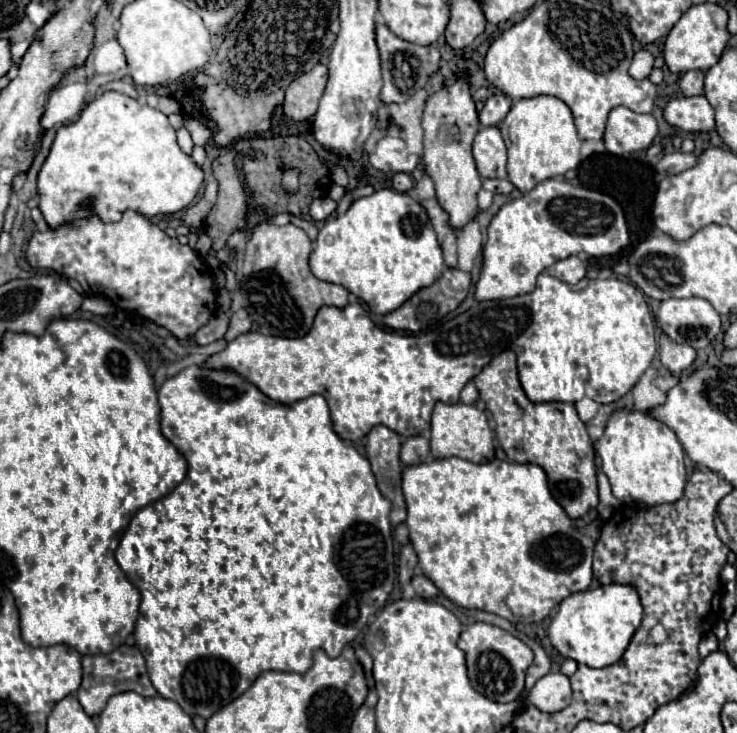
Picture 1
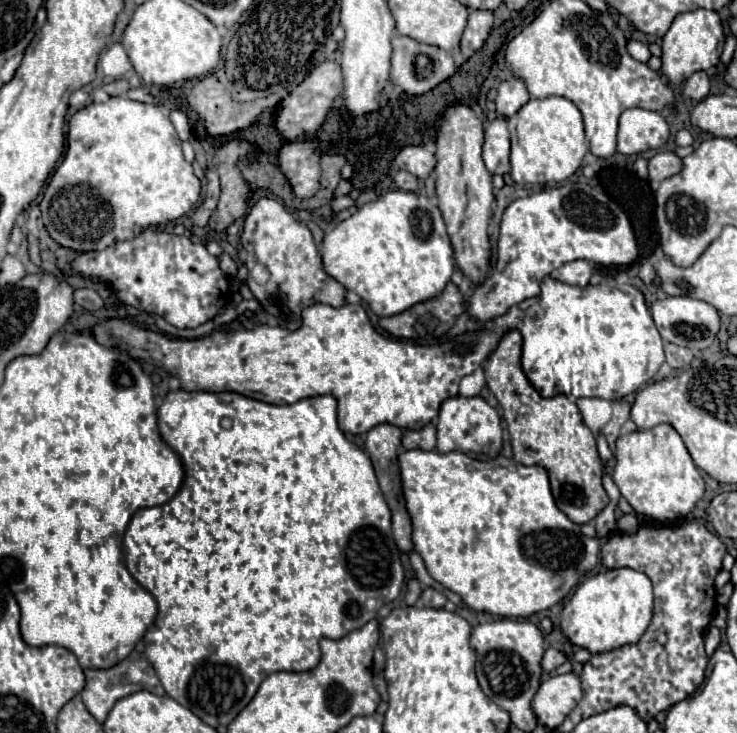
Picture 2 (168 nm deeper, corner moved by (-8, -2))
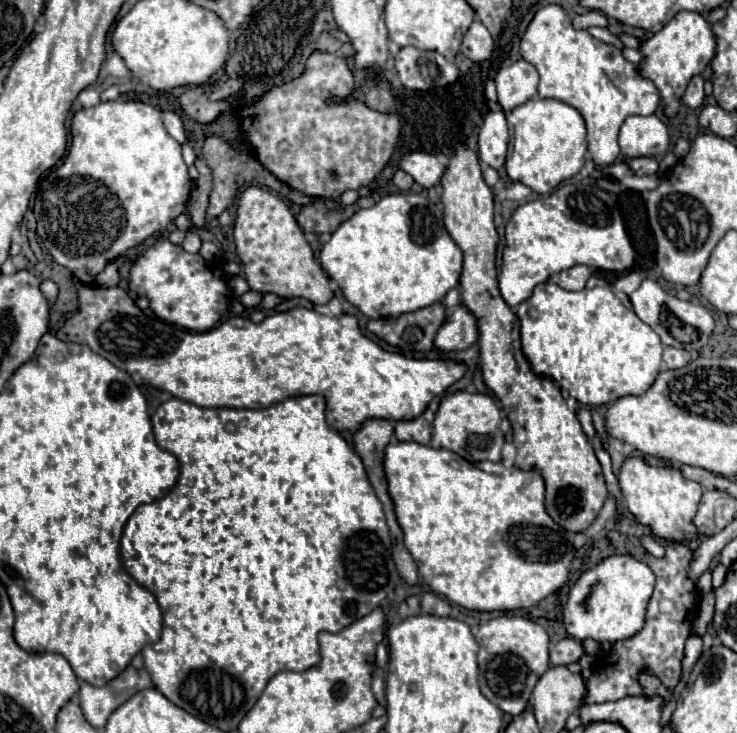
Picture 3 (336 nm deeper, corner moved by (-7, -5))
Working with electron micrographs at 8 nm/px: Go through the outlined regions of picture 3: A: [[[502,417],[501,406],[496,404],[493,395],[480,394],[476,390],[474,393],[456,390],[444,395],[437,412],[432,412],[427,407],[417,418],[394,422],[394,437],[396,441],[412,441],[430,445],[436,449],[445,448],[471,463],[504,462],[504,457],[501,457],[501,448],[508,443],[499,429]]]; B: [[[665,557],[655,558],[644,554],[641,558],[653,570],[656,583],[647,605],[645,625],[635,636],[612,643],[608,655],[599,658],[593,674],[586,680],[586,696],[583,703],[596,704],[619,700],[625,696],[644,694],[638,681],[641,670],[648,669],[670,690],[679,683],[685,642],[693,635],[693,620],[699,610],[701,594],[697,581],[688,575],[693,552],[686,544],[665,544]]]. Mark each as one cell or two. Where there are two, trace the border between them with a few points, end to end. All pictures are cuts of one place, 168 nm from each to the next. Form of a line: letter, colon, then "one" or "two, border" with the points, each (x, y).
A: two, border (434, 412), (431, 428), (430, 444)
B: one

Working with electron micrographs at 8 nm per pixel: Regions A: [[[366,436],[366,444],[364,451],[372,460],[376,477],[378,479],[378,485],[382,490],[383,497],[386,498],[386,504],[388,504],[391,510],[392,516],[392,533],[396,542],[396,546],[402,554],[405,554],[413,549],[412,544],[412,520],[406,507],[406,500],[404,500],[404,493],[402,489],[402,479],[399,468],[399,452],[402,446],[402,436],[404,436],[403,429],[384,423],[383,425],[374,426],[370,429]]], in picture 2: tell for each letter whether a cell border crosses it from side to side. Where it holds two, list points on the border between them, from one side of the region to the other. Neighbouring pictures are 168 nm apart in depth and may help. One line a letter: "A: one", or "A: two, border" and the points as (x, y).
A: one

